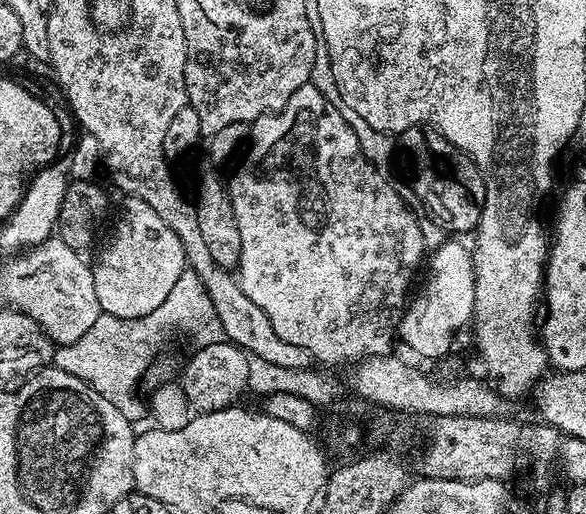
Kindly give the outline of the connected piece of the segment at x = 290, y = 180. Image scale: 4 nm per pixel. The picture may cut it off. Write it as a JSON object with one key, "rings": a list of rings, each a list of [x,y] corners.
{"rings":[[[309,84],[301,86],[296,92],[292,92],[292,100],[288,100],[284,109],[278,111],[277,114],[266,114],[263,118],[258,118],[253,122],[248,149],[237,166],[238,171],[228,178],[232,212],[236,212],[236,228],[240,228],[240,244],[242,245],[240,260],[236,267],[236,277],[244,296],[248,296],[248,300],[252,300],[252,304],[256,304],[256,308],[260,308],[260,312],[264,312],[264,316],[272,320],[272,328],[276,328],[276,336],[280,336],[280,340],[288,340],[288,344],[308,348],[308,352],[313,354],[319,363],[351,362],[351,364],[357,364],[365,358],[389,355],[394,350],[396,331],[401,327],[402,316],[406,313],[408,299],[415,285],[414,273],[417,272],[421,262],[423,265],[428,243],[421,234],[419,215],[411,210],[401,198],[399,187],[393,186],[387,175],[379,174],[374,169],[374,165],[364,156],[360,148],[360,140],[356,140],[356,132],[352,132],[348,120],[344,120],[344,116],[340,116],[337,108],[314,86]]]}

